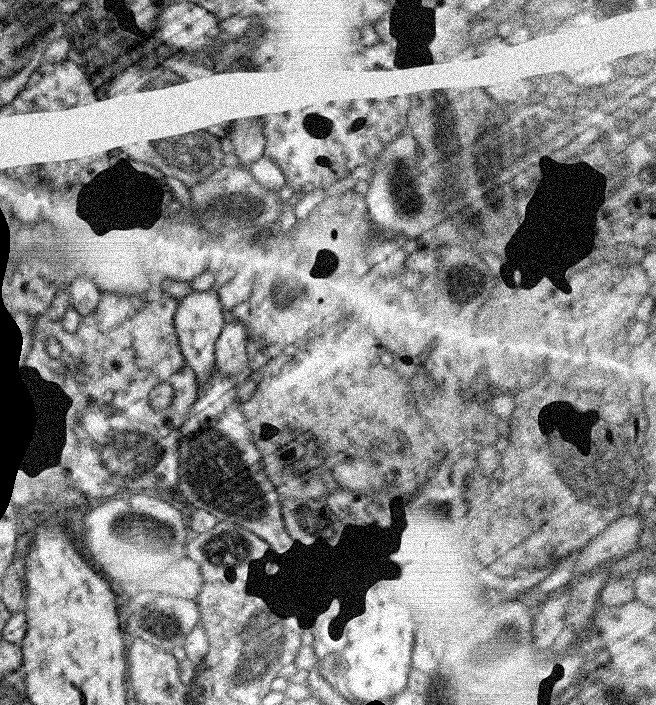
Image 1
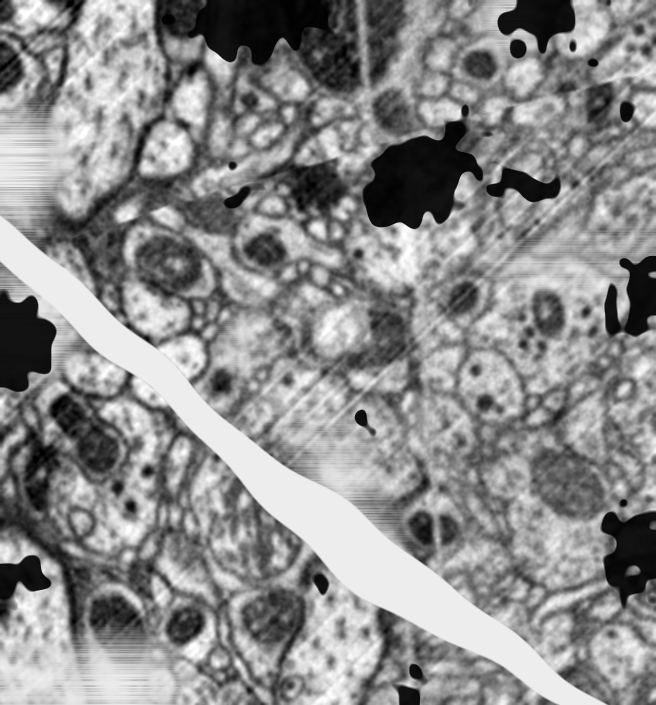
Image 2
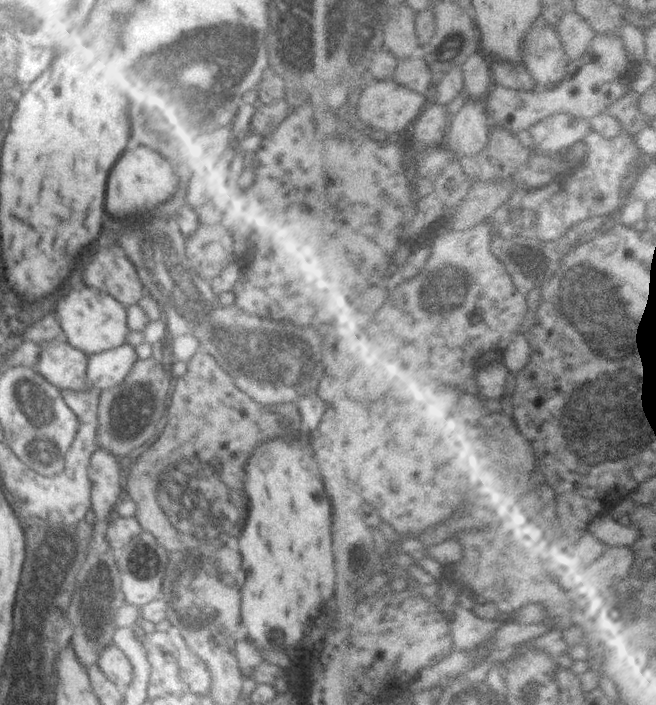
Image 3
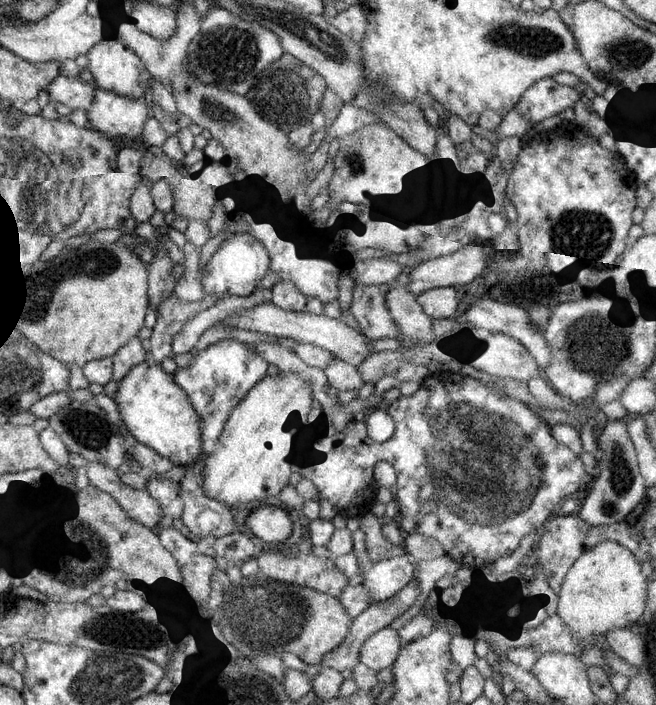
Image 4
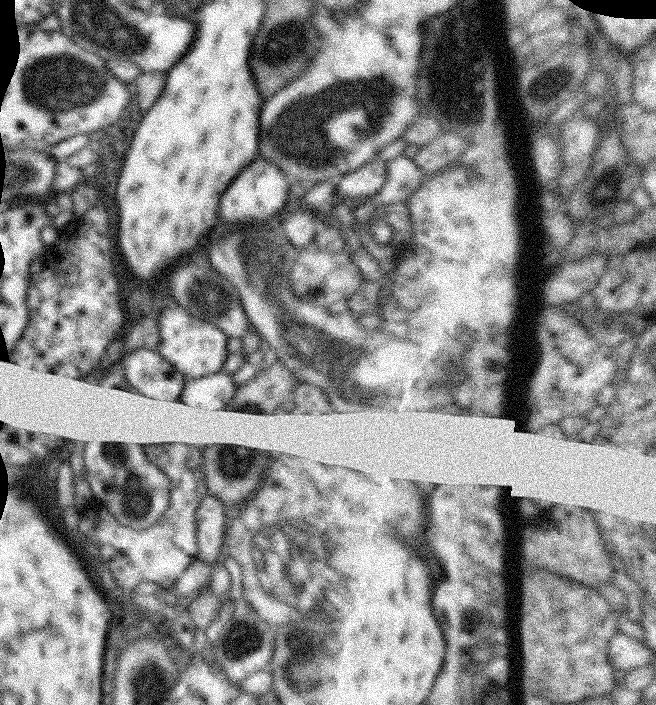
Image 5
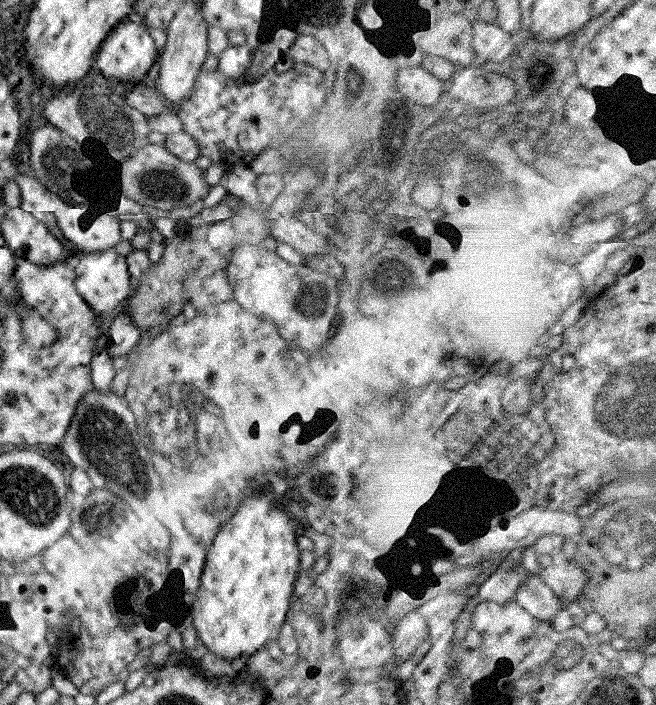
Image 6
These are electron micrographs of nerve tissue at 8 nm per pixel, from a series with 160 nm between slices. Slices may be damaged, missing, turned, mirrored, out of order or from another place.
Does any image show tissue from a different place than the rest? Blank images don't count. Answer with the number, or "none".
4

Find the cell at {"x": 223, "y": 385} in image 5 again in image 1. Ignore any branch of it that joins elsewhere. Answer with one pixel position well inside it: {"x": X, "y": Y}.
{"x": 200, "y": 320}

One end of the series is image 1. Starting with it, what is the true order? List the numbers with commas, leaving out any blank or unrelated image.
1, 6, 2, 5, 3

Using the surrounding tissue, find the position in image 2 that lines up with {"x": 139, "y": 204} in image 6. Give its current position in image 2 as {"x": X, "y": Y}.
{"x": 228, "y": 273}

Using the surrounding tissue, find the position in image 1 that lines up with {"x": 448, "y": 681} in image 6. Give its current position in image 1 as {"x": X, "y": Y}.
{"x": 587, "y": 691}

